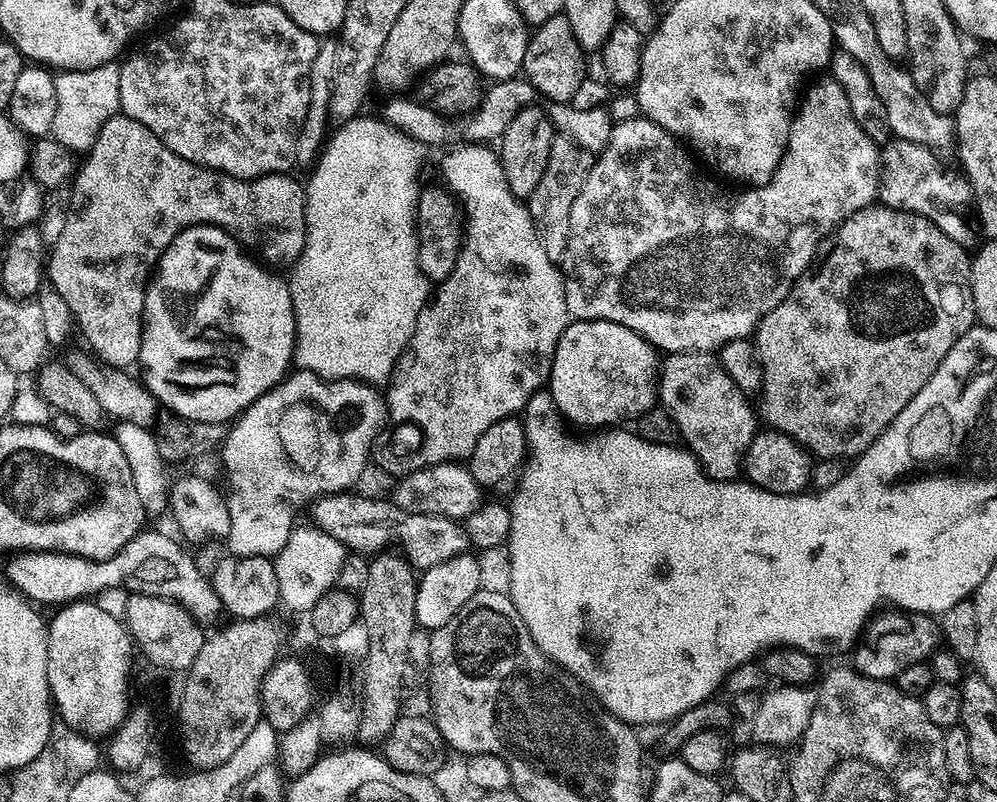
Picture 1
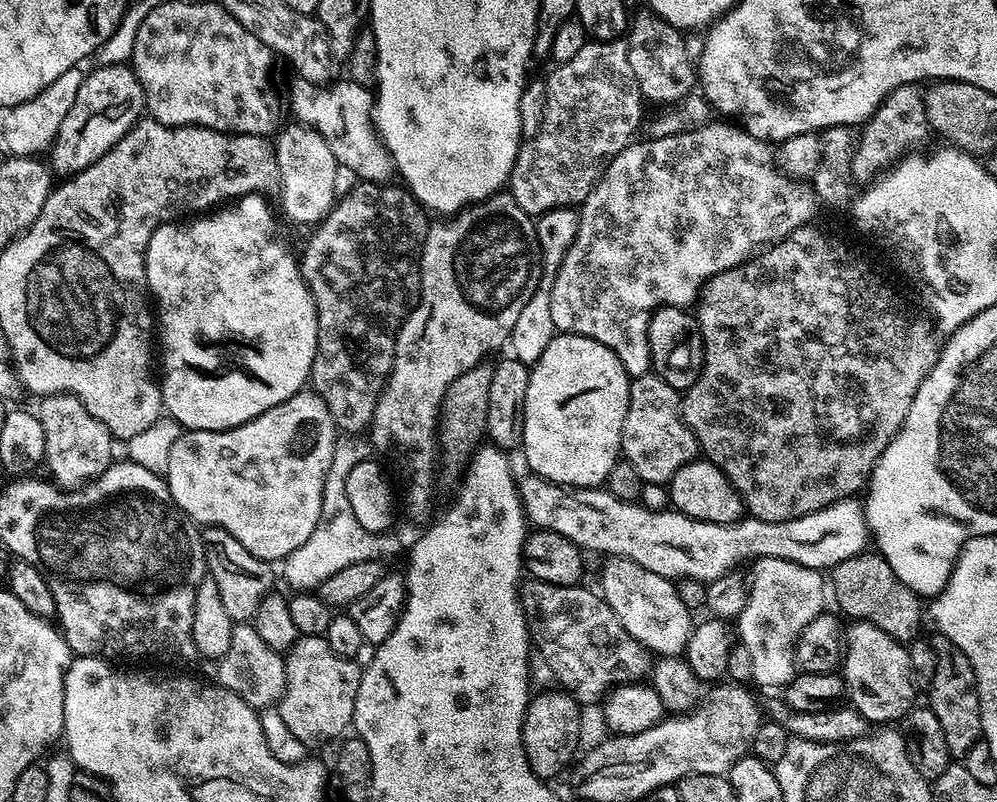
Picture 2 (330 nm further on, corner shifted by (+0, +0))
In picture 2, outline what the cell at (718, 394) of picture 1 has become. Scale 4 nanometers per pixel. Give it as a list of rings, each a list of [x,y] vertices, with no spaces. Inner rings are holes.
[[[649,374],[637,376],[628,385],[630,398],[626,422],[622,426],[620,451],[623,459],[638,470],[645,485],[667,485],[691,460],[697,459],[698,449],[692,431],[680,413],[681,393],[667,384],[662,377]]]

